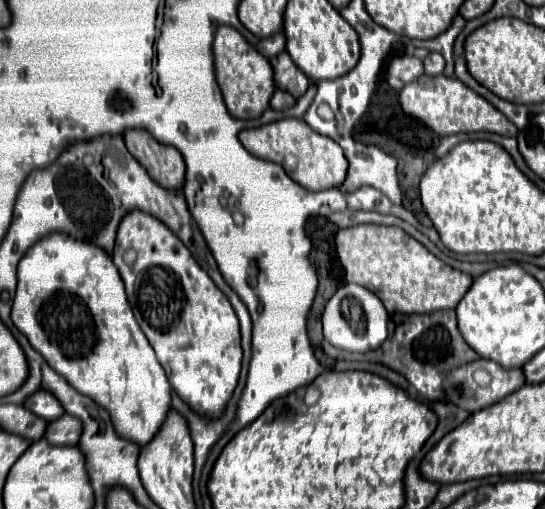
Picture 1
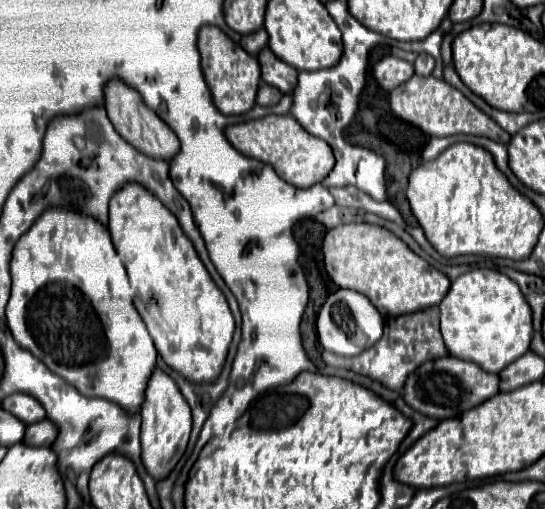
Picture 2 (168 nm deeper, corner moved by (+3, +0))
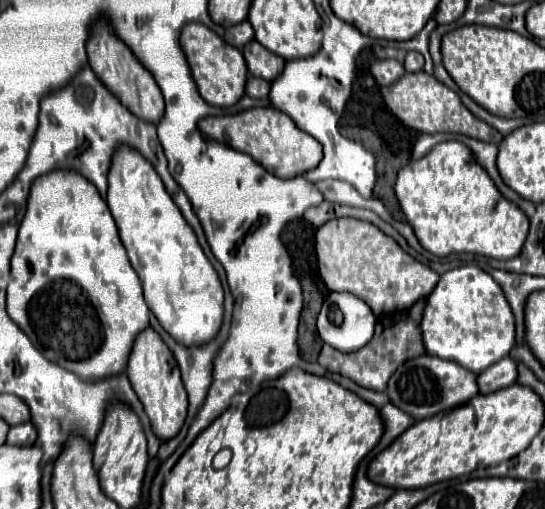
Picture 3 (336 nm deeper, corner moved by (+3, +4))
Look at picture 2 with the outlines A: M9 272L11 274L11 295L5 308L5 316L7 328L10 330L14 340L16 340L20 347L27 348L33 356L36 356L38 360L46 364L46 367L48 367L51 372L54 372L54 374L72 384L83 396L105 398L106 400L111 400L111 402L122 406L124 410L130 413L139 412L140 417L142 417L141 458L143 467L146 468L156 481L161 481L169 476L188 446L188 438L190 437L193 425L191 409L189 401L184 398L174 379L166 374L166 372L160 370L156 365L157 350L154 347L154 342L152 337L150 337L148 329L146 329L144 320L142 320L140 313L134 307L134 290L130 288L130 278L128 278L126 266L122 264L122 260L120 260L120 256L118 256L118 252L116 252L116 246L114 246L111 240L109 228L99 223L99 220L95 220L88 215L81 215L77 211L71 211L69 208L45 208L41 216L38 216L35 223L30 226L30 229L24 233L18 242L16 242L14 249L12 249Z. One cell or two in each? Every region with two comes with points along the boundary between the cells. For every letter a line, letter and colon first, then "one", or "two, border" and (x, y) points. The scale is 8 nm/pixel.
A: two, border (156, 367), (147, 379), (139, 411)

